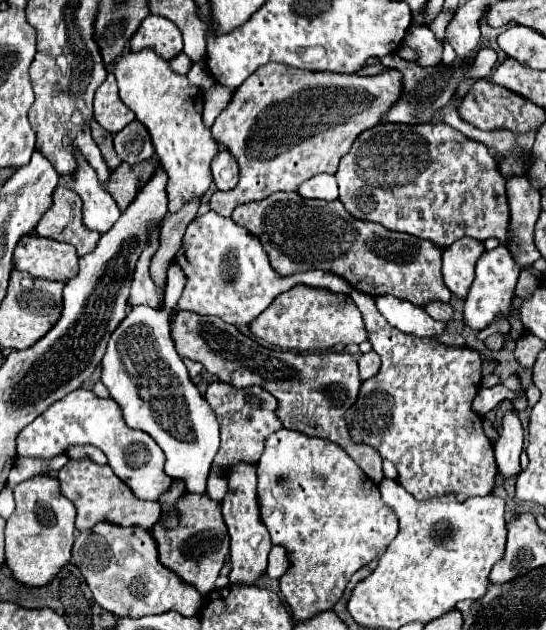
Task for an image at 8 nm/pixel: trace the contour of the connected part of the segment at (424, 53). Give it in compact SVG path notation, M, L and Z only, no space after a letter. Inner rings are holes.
M410 26L404 38L418 52L418 64L440 64L442 62L442 44L434 38L428 26Z

